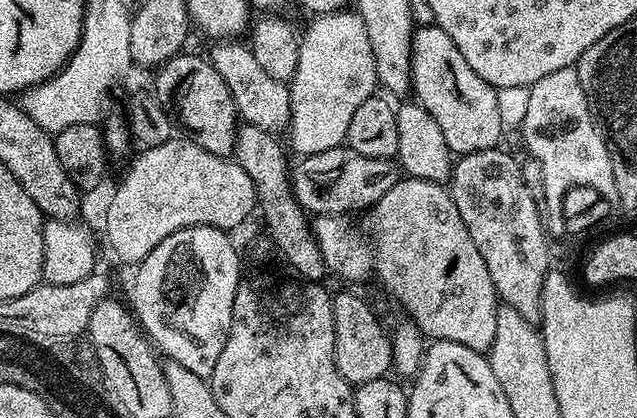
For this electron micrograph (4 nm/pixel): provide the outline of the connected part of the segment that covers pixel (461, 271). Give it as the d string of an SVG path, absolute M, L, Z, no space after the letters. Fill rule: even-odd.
M405 176L394 183L390 191L386 191L371 208L363 214L360 225L348 225L347 216L317 216L312 221L312 234L316 236L318 247L322 251L325 270L329 274L337 273L338 276L348 276L352 281L364 281L367 277L377 277L394 296L400 300L400 305L405 309L407 316L417 327L425 338L432 341L453 341L462 343L462 347L470 347L474 351L487 354L494 343L494 330L497 323L496 311L498 308L498 298L494 283L490 283L490 271L486 271L486 259L474 247L474 239L470 239L470 231L466 231L466 223L462 223L462 215L458 215L458 207L454 207L454 199L451 192L443 184L434 181L424 181L421 177Z

